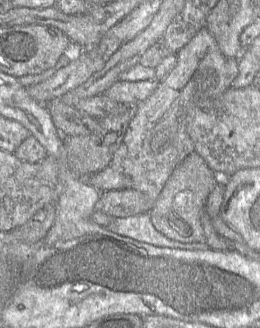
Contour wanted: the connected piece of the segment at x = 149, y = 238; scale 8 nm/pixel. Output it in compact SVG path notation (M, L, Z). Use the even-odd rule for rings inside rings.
M150 213L115 218L106 228L118 235L157 247L183 250L210 249L205 242L182 243L167 238L154 227Z

